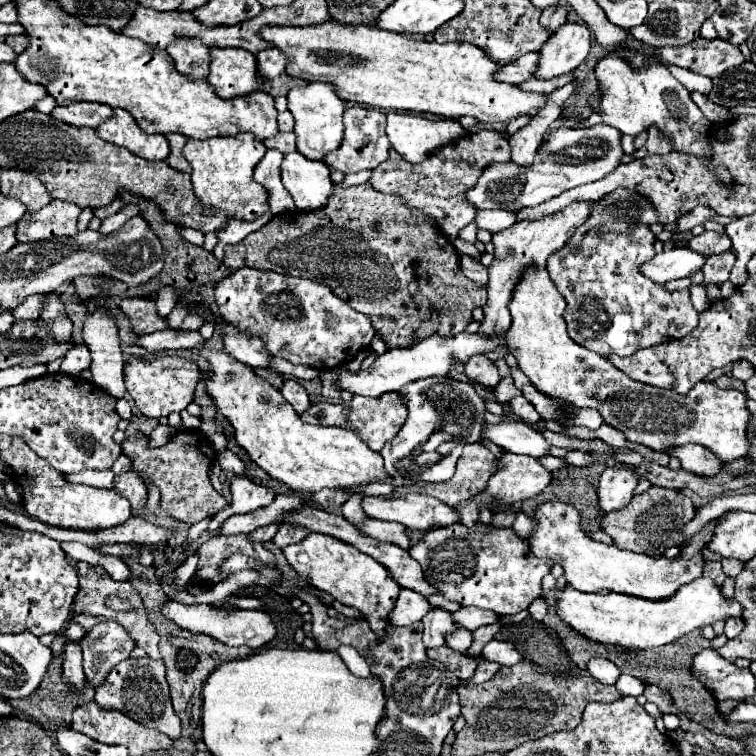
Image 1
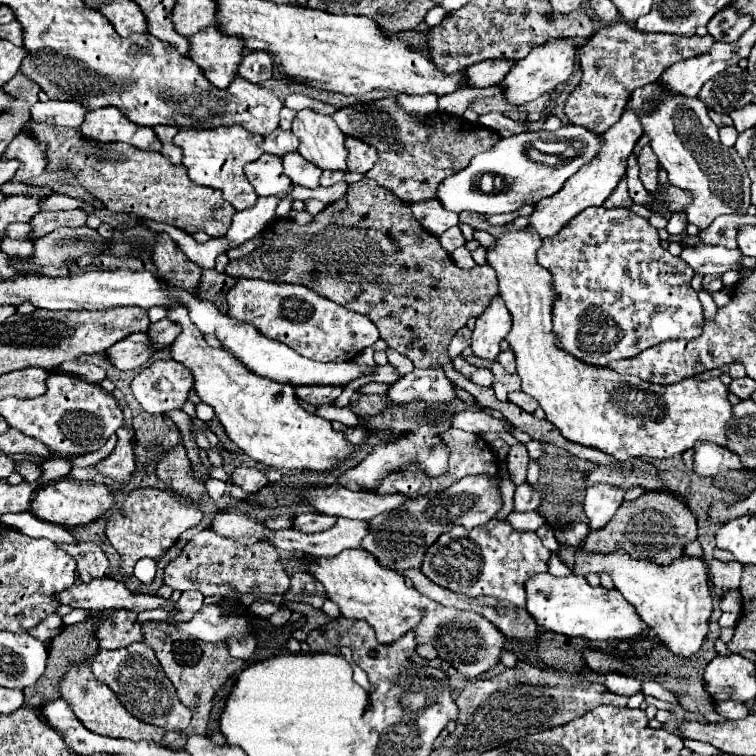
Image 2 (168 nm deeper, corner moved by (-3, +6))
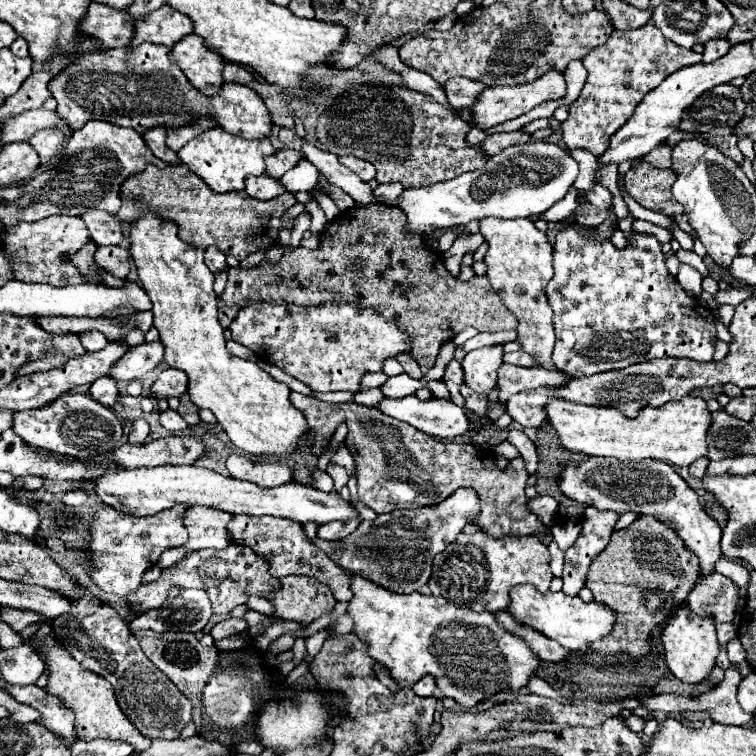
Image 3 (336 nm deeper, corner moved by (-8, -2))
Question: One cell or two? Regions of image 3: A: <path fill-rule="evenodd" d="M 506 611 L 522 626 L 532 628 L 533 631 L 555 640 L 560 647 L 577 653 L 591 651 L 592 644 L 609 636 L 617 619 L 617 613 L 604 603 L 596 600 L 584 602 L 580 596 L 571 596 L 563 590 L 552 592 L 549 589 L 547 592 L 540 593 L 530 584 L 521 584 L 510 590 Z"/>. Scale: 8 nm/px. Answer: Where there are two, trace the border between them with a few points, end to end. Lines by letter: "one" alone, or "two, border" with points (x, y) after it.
A: one

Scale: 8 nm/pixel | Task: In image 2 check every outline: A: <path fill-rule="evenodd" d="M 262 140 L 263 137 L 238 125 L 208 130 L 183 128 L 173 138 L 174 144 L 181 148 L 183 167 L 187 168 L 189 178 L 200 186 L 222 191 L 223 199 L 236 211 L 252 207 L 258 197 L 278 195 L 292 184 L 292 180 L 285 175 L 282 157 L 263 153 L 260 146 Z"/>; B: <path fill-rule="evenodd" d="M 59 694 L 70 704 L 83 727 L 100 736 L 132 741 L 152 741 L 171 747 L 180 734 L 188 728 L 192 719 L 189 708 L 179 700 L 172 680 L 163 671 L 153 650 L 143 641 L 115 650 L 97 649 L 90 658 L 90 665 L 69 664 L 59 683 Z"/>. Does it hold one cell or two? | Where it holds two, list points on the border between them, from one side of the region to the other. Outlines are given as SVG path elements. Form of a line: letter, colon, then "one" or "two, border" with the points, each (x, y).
A: two, border (263, 153), (243, 168), (246, 179), (258, 196)
B: two, border (90, 665), (94, 676), (105, 683), (136, 718), (181, 733)

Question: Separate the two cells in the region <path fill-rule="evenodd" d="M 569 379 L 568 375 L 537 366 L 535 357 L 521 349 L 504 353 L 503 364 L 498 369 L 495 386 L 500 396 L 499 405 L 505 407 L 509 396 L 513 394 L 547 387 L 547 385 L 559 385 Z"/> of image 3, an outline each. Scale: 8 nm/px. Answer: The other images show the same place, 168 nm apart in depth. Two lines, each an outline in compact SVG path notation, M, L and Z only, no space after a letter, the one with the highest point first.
M518 349L517 351L511 353L504 353L503 363L519 367L533 367L537 365L535 357L528 355L521 349Z
M503 363L497 372L497 384L495 386L500 396L499 405L505 407L509 396L513 394L535 390L535 388L547 387L547 385L559 385L569 381L570 377L563 373L553 372L541 366L519 367Z

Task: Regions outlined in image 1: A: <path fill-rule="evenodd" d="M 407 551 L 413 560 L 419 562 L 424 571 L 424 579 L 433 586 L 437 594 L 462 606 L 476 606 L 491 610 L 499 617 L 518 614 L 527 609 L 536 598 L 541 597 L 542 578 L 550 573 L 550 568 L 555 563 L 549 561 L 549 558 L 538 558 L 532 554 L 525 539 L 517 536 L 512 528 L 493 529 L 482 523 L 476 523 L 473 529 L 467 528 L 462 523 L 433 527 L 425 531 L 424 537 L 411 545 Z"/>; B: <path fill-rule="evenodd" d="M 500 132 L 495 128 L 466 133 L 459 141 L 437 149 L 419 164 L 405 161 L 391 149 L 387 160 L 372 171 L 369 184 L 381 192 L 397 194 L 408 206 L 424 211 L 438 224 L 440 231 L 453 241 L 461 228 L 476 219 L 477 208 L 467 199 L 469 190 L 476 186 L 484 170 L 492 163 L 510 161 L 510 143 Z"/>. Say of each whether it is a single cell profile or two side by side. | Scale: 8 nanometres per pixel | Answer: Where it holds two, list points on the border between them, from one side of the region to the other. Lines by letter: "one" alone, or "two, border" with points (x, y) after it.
A: one
B: one

